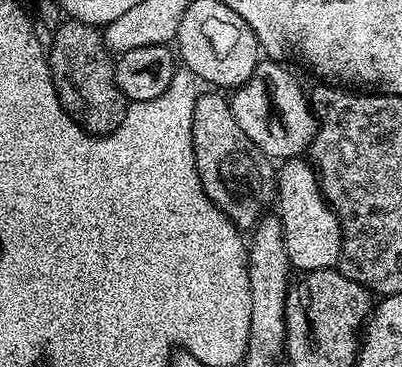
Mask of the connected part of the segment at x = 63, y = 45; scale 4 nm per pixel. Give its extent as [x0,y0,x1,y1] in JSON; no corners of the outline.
[47,20,127,134]

